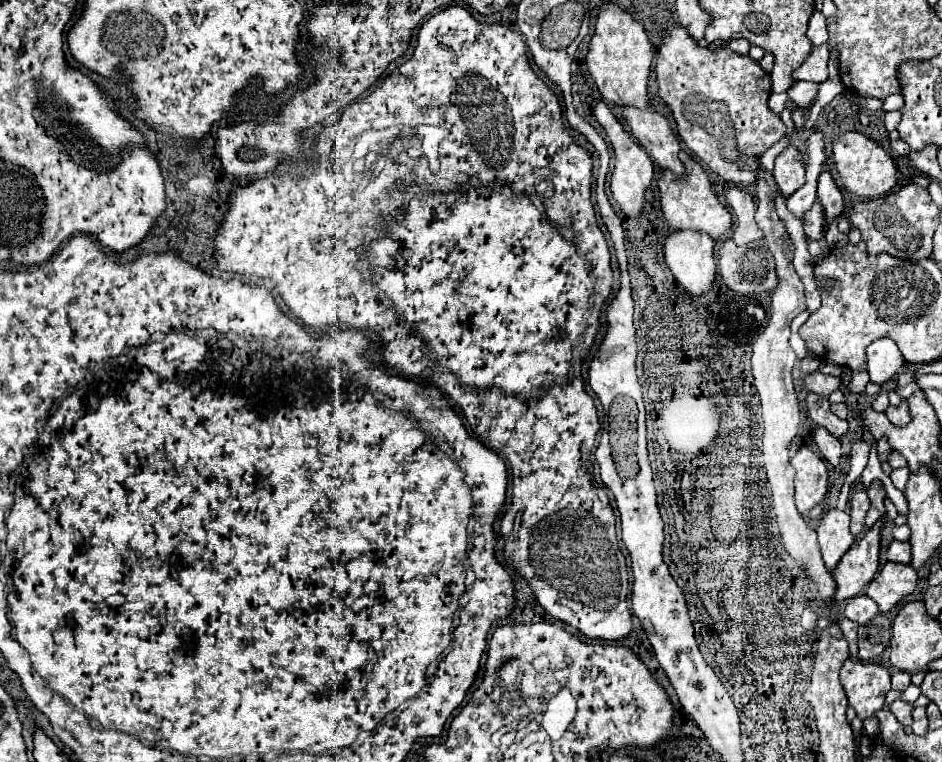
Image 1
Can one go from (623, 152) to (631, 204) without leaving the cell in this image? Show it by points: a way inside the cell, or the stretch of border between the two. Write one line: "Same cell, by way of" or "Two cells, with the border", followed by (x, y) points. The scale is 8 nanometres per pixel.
Same cell, by way of (633, 203)

